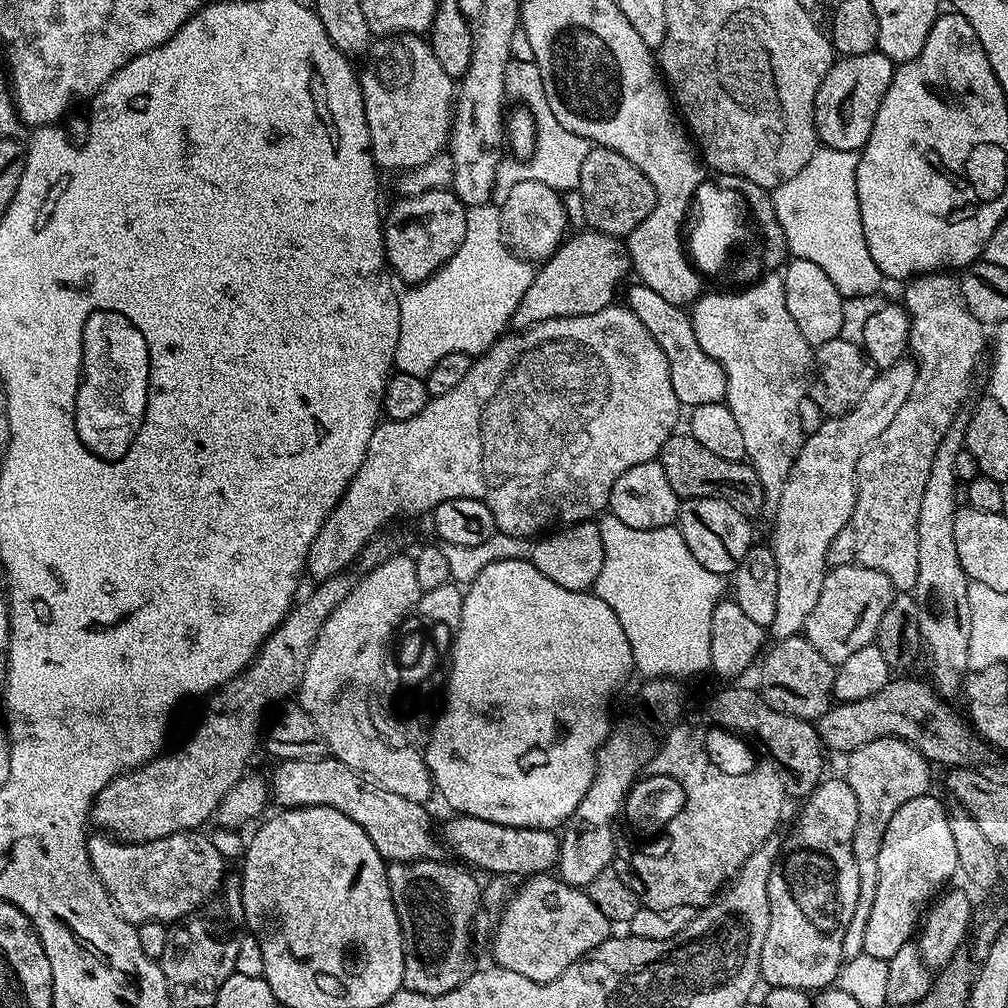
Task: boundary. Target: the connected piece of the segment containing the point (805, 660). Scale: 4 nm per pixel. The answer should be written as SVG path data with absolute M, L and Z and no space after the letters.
M797 634L785 640L776 640L773 648L767 649L763 657L764 665L760 668L760 697L774 710L782 714L790 714L794 718L815 721L826 710L832 707L834 697L832 687L836 677L836 668L803 635Z

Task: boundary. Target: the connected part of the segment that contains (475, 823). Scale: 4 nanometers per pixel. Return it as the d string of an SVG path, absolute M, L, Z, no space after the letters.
M463 814L451 818L453 820L444 828L444 836L449 846L461 856L459 859L473 869L492 872L488 874L496 878L527 878L551 873L559 865L560 836L551 828L507 828L498 822L486 822Z

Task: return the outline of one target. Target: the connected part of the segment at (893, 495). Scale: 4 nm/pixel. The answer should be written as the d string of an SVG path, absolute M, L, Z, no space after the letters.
M943 271L930 272L923 276L909 279L906 287L908 289L904 292L902 303L908 312L909 318L912 320L908 342L911 351L913 353L917 352L915 355L918 357L918 375L914 386L910 390L908 400L902 402L902 410L898 410L898 414L894 414L894 422L890 422L890 426L886 426L886 430L882 430L882 434L872 443L872 447L866 450L866 454L862 454L862 458L856 467L856 505L852 511L851 518L849 518L846 526L838 534L838 538L834 538L832 548L828 551L828 559L833 565L857 564L872 570L882 570L882 574L886 574L886 578L890 578L892 587L897 590L915 589L918 582L918 509L922 506L922 490L926 486L926 478L930 478L930 466L934 462L936 447L942 442L946 430L952 424L952 419L961 411L960 403L968 396L968 387L971 386L972 375L976 372L976 359L979 358L980 351L984 348L984 332L986 332L985 325L979 324L974 318L974 314L968 312L964 298L960 295L960 286L955 275L945 274Z

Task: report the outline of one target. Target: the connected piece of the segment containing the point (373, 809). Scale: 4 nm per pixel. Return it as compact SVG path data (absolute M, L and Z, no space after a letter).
M321 758L319 760L281 760L275 765L277 768L270 775L270 796L273 801L280 803L281 809L285 808L306 808L308 806L330 806L334 810L338 810L342 814L346 814L350 818L354 818L354 822L358 822L358 826L362 826L362 830L366 830L366 838L370 838L370 842L374 842L374 850L378 850L378 854L383 856L388 862L415 862L418 860L434 860L437 859L436 852L436 836L432 833L432 820L428 817L428 808L418 802L412 802L410 798L402 798L402 794L390 794L390 790L386 790L382 785L376 784L373 780L361 772L355 772L350 766L346 766L341 760L335 758Z

